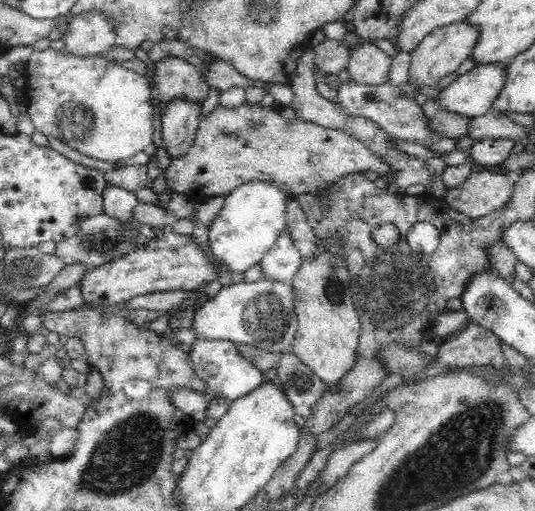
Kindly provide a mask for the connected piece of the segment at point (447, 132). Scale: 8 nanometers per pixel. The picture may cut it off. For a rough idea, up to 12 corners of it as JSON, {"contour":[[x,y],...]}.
{"contour":[[438,95],[426,99],[429,127],[438,136],[467,136],[472,117],[444,111]]}

